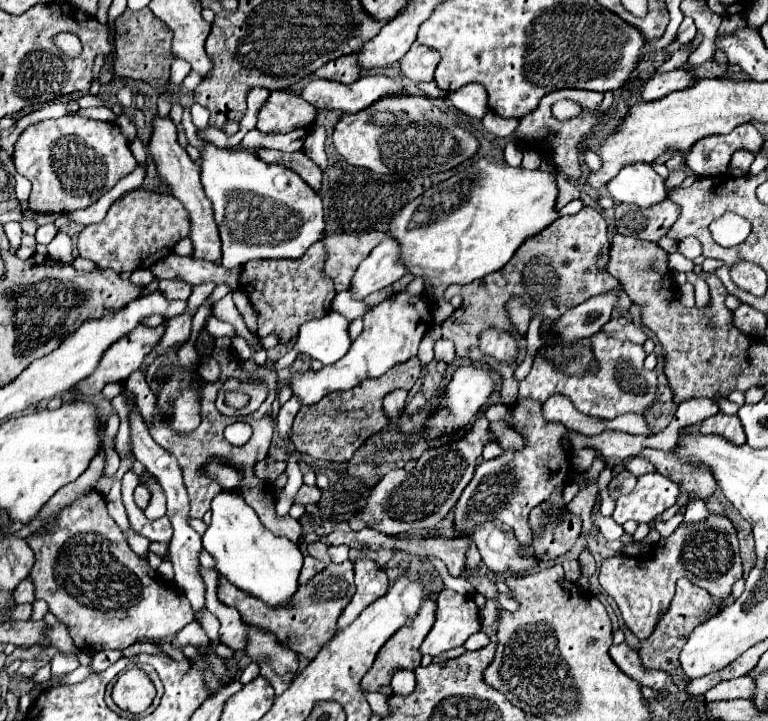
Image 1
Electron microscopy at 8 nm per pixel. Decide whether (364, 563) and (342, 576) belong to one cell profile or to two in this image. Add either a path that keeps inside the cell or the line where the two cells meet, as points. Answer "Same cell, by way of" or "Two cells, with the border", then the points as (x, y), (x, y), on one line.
Two cells, with the border (339, 629), (337, 625), (338, 620), (356, 593), (352, 558)

